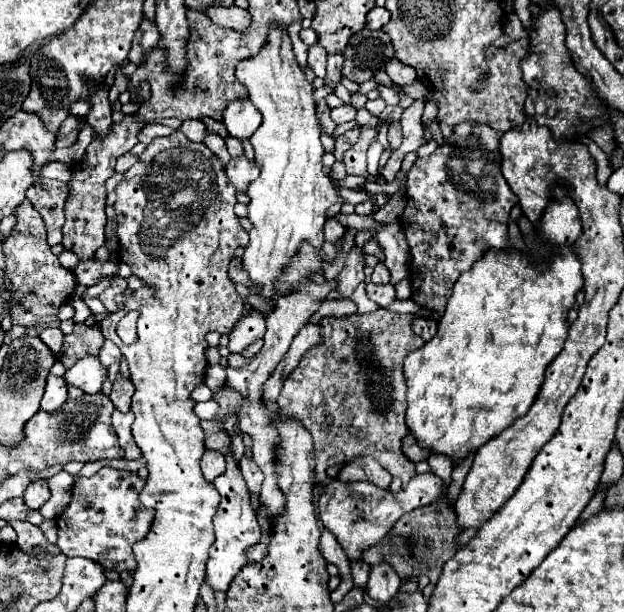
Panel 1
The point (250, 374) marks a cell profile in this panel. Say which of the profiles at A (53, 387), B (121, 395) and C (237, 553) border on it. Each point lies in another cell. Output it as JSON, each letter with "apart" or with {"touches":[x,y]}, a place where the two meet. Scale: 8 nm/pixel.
{"A":"apart","B":"apart","C":{"touches":[257,541]}}

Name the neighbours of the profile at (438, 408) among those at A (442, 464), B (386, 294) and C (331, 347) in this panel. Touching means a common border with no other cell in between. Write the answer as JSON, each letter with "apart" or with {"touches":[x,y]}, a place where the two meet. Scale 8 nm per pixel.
{"A":{"touches":[445,455]},"B":"apart","C":{"touches":[406,384]}}

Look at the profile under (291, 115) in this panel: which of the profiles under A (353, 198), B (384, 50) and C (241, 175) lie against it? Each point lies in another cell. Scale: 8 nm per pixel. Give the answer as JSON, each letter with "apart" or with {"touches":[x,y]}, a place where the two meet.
{"A":{"touches":[341,196]},"B":"apart","C":{"touches":[256,178]}}

